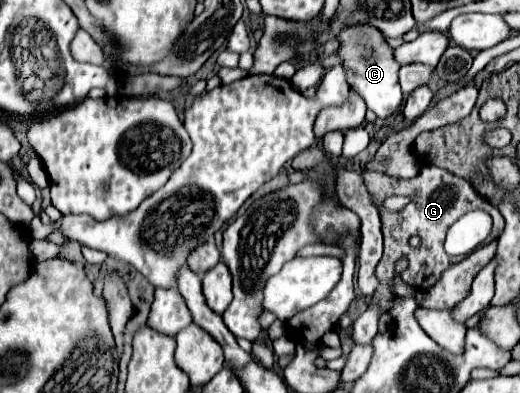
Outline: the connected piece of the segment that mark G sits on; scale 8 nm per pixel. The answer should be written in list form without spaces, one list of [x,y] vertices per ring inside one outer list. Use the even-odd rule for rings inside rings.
[[[424,165],[420,169],[420,173],[412,179],[396,179],[396,177],[388,177],[376,171],[366,171],[362,175],[368,193],[372,195],[374,205],[380,211],[380,219],[382,219],[382,235],[384,235],[384,255],[376,267],[376,279],[382,287],[382,291],[374,291],[370,301],[376,301],[382,309],[382,313],[386,313],[392,305],[392,299],[396,297],[390,287],[394,283],[394,263],[402,257],[408,255],[410,257],[410,267],[406,271],[402,271],[402,281],[414,289],[420,289],[420,293],[428,291],[438,279],[440,275],[454,265],[460,257],[450,257],[444,251],[444,239],[446,239],[446,231],[448,227],[458,221],[458,217],[462,217],[468,211],[474,209],[482,209],[488,215],[492,215],[492,231],[488,235],[488,243],[496,241],[500,237],[500,231],[504,231],[504,217],[500,215],[500,211],[496,207],[492,207],[488,201],[484,201],[480,195],[476,195],[476,191],[472,189],[472,185],[468,185],[464,179],[458,179],[454,175],[450,175],[448,171],[434,167],[434,165]],[[450,179],[450,181],[448,181]],[[390,195],[406,195],[412,197],[412,201],[400,211],[400,213],[390,213],[382,207],[382,199],[390,197]],[[412,235],[420,237],[420,247],[410,247],[408,239]]]

